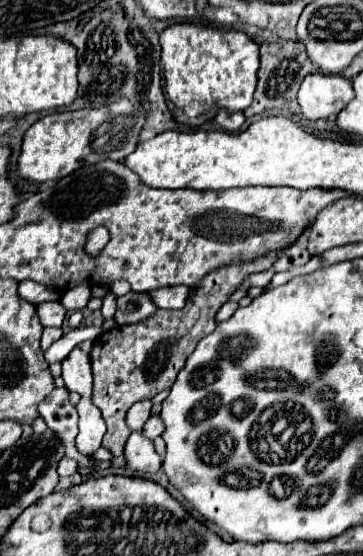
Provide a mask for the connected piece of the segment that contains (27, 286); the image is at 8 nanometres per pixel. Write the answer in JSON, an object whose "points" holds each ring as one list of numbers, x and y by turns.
{"points":[[20,282,18,294,20,294,20,298,32,302,34,306,40,302,46,302,46,300,60,300,60,296,62,296,62,292,52,290,50,286,44,286,38,282]]}

